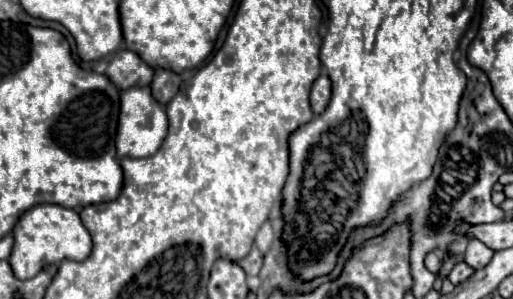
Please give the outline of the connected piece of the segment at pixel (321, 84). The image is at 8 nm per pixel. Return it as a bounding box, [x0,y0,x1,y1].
[310,71,332,115]

